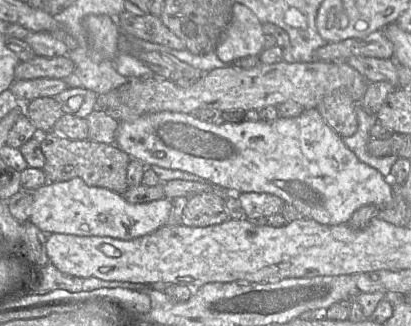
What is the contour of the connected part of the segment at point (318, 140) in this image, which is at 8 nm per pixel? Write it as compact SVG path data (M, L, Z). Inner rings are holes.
M316 108L304 109L304 111L297 117L279 117L271 123L265 123L261 120L247 120L239 124L230 124L224 122L220 125L203 122L194 114L175 112L150 113L140 116L136 119L119 121L119 128L116 133L115 144L118 148L126 152L133 159L141 161L147 167L156 165L162 168L189 172L203 178L211 184L217 185L224 190L237 195L249 192L273 194L281 198L285 203L293 205L303 215L304 218L315 220L320 224L347 224L353 213L362 206L375 205L377 207L386 207L391 205L394 201L394 185L391 180L384 177L378 170L360 161L354 152L352 152L345 145L343 138L326 123Z

